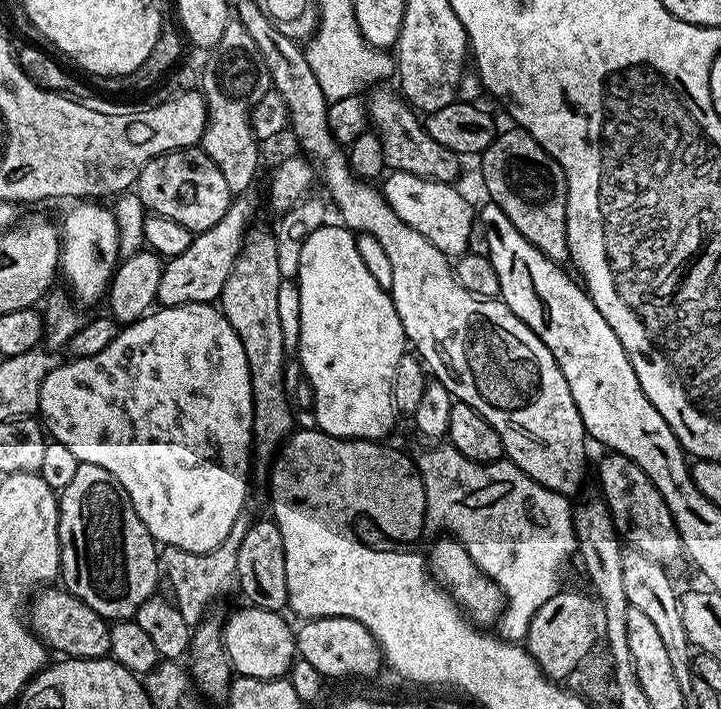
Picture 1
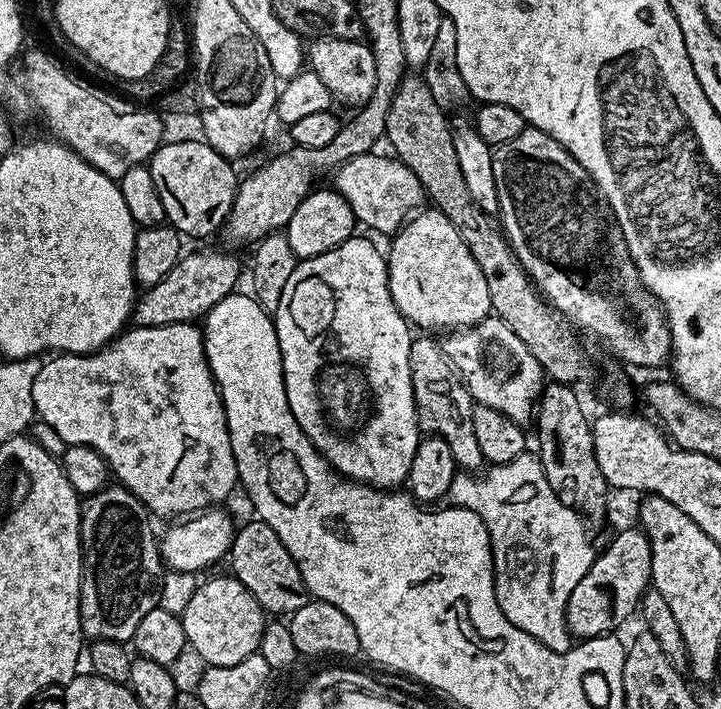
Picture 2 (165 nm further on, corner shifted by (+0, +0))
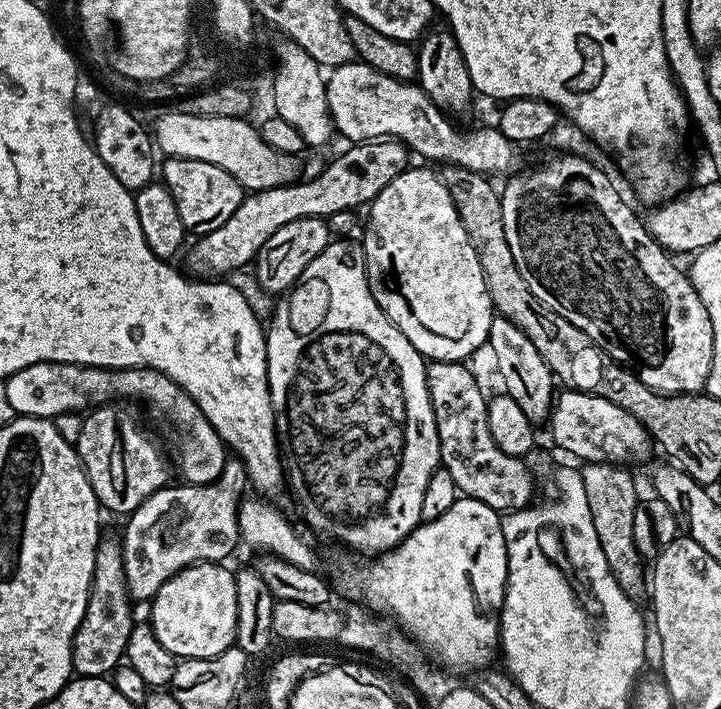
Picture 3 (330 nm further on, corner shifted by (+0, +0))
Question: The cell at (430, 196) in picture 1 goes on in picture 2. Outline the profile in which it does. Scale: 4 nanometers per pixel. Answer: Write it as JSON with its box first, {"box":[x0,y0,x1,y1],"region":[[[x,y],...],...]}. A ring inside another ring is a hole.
{"box":[334,154,426,234],"region":[[[392,154],[376,155],[355,156],[341,164],[334,172],[334,188],[353,208],[353,214],[361,225],[364,223],[376,232],[395,234],[400,231],[410,214],[423,205],[420,203],[425,203],[426,193],[410,166],[406,166]]]}

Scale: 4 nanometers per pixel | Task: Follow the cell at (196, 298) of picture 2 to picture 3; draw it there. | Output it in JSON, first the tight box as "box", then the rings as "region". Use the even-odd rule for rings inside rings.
{"box":[187,139,410,278],"region":[[[397,139],[369,140],[367,143],[353,143],[346,148],[348,149],[341,156],[334,157],[325,166],[321,176],[316,176],[313,180],[300,178],[290,184],[264,188],[260,192],[249,191],[238,206],[238,210],[234,210],[234,214],[230,214],[230,218],[226,218],[226,222],[222,222],[218,230],[210,230],[195,241],[197,244],[192,249],[191,247],[187,249],[187,252],[189,251],[187,271],[196,278],[224,278],[231,273],[247,269],[255,261],[262,246],[265,246],[266,242],[286,223],[300,218],[331,218],[330,216],[336,216],[339,212],[348,212],[351,208],[363,209],[371,205],[372,200],[378,198],[378,194],[382,194],[382,190],[386,190],[386,186],[390,186],[390,182],[394,182],[394,178],[398,178],[398,174],[402,174],[410,166],[408,160],[410,149],[407,144],[402,144]]]}

